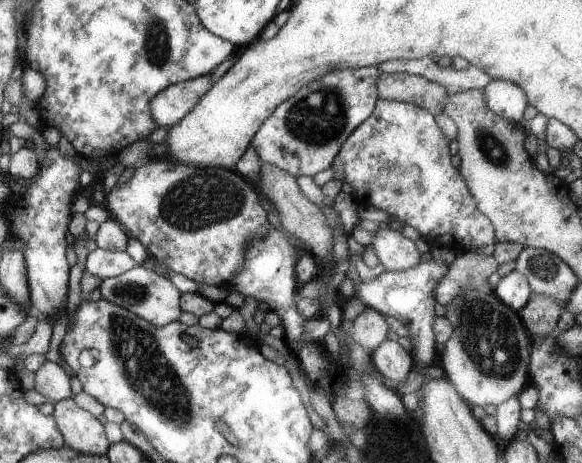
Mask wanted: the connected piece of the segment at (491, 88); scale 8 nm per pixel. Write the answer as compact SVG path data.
M493 80L484 87L487 106L497 116L502 116L513 123L520 123L524 111L529 106L527 97L514 83L506 80Z

